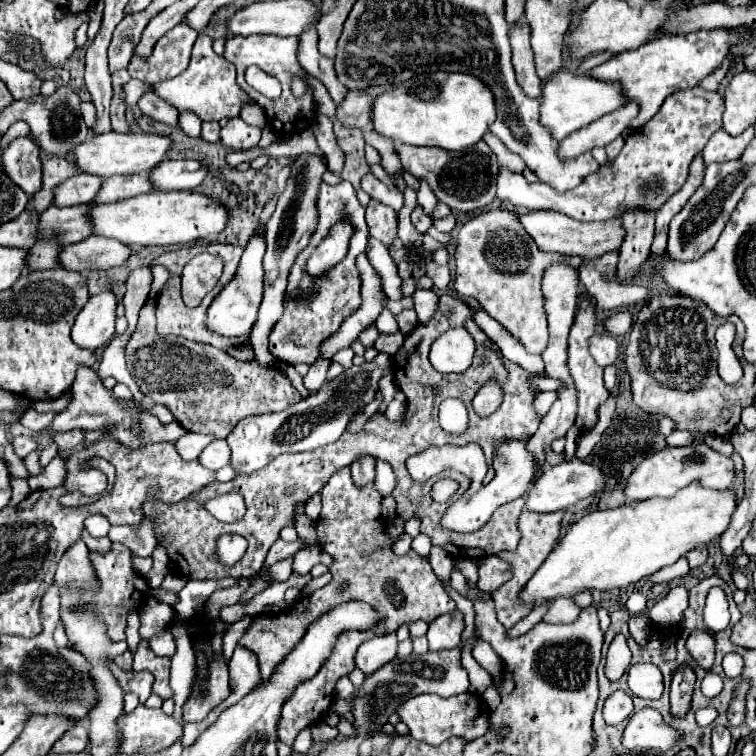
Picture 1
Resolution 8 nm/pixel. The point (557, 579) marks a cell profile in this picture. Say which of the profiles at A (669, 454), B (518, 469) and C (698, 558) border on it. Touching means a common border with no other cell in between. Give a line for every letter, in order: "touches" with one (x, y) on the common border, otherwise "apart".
A: touches (678, 491)
B: apart
C: touches (692, 549)

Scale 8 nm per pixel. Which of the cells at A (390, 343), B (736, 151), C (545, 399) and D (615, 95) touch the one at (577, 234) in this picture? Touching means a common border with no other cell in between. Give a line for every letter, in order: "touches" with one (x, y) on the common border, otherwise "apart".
A: apart
B: apart
C: apart
D: apart

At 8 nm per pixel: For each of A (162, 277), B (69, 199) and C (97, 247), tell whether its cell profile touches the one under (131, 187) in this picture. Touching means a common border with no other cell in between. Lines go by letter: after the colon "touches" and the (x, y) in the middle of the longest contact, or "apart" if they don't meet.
A: apart
B: touches (97, 191)
C: apart

